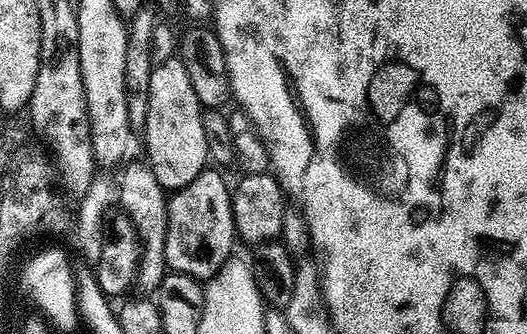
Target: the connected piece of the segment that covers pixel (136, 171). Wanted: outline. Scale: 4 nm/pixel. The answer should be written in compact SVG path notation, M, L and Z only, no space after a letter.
M147 163L123 165L124 173L118 180L118 204L122 207L123 215L130 218L130 222L136 228L140 239L140 265L136 268L135 283L145 288L145 293L155 293L156 287L162 282L162 278L169 271L166 262L166 226L168 225L168 196L166 190L154 178L154 174L148 169Z

